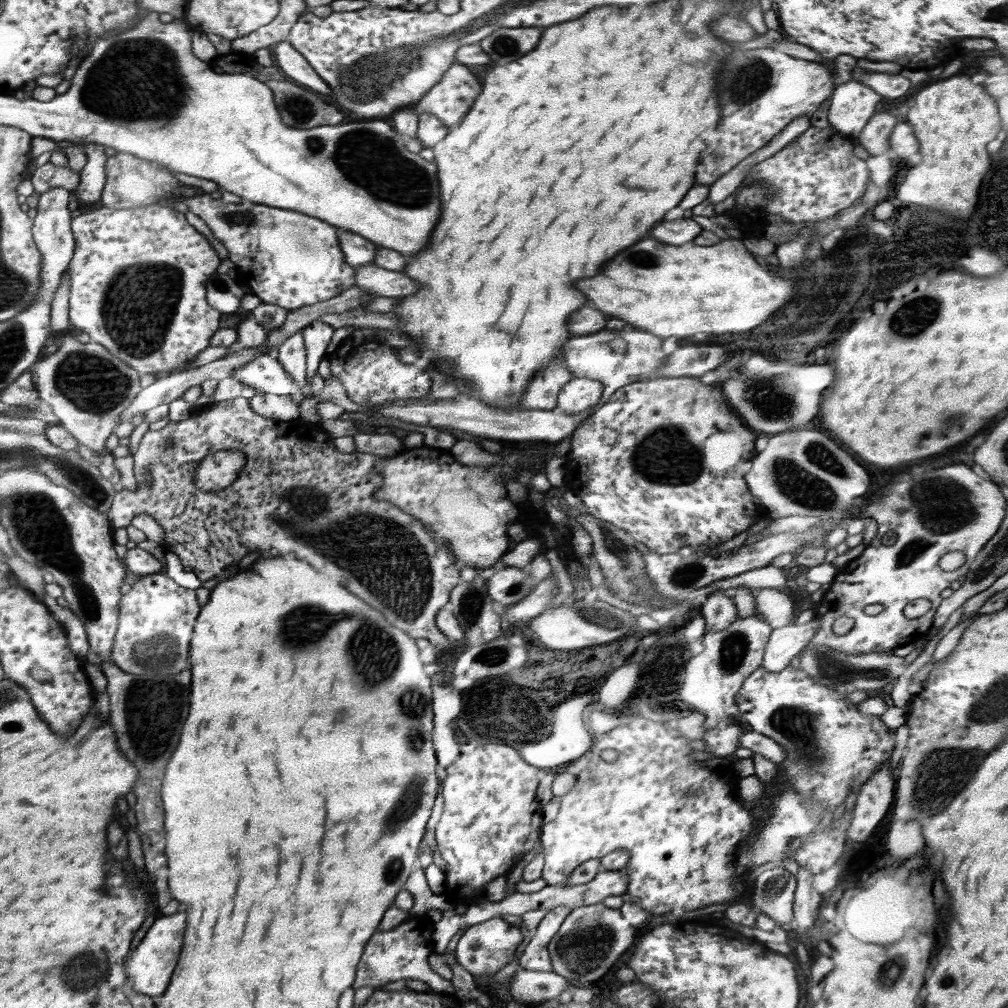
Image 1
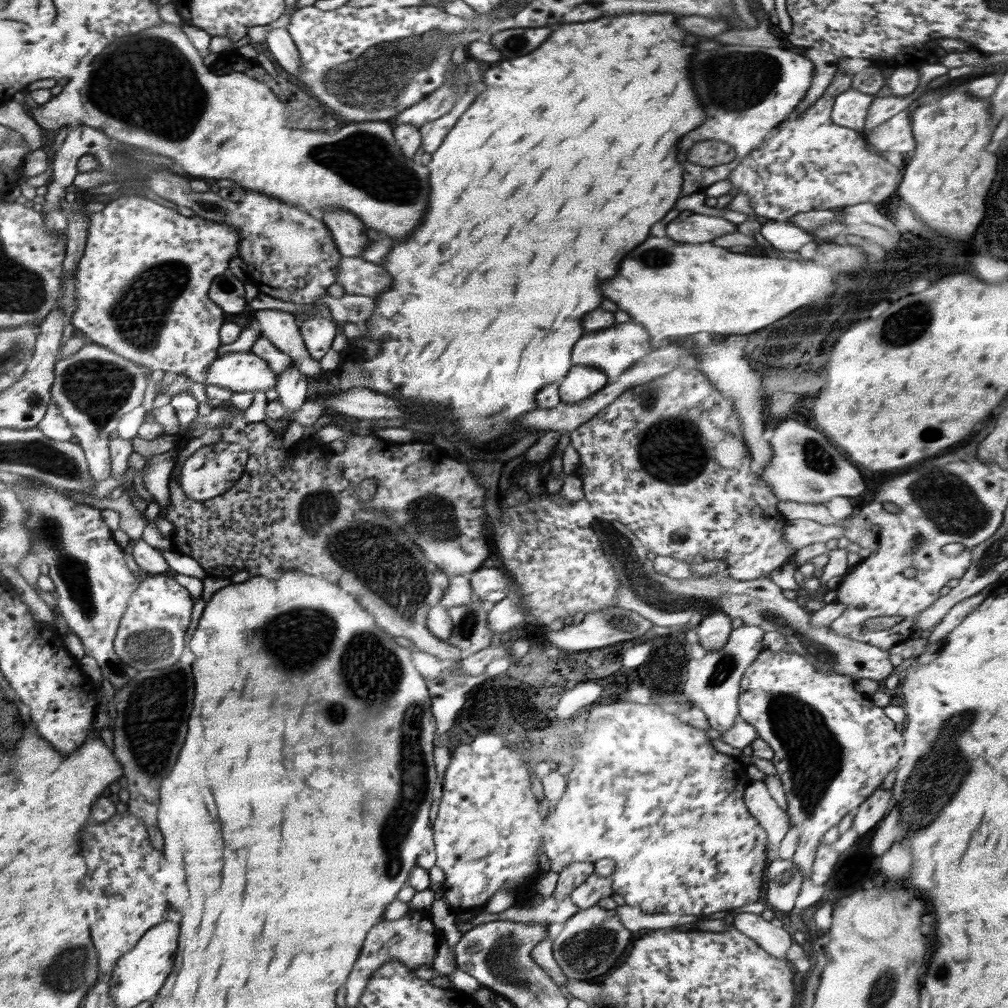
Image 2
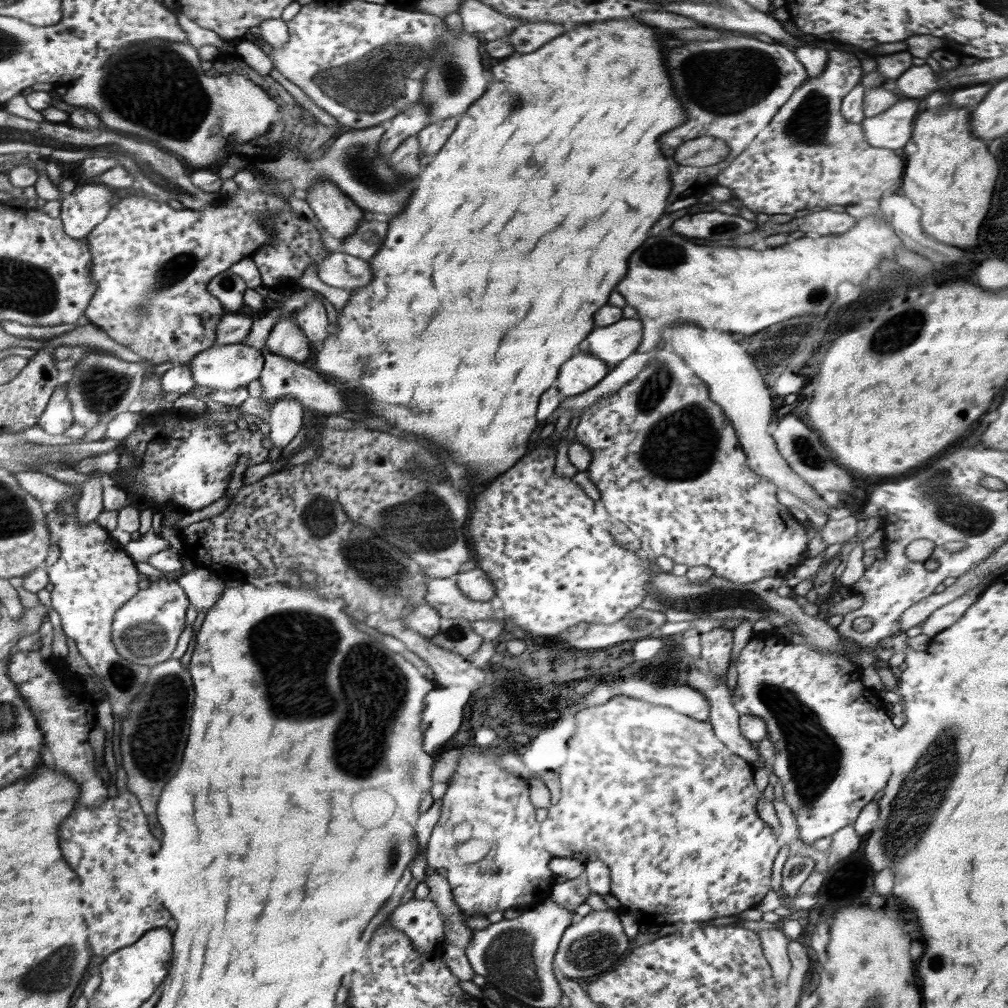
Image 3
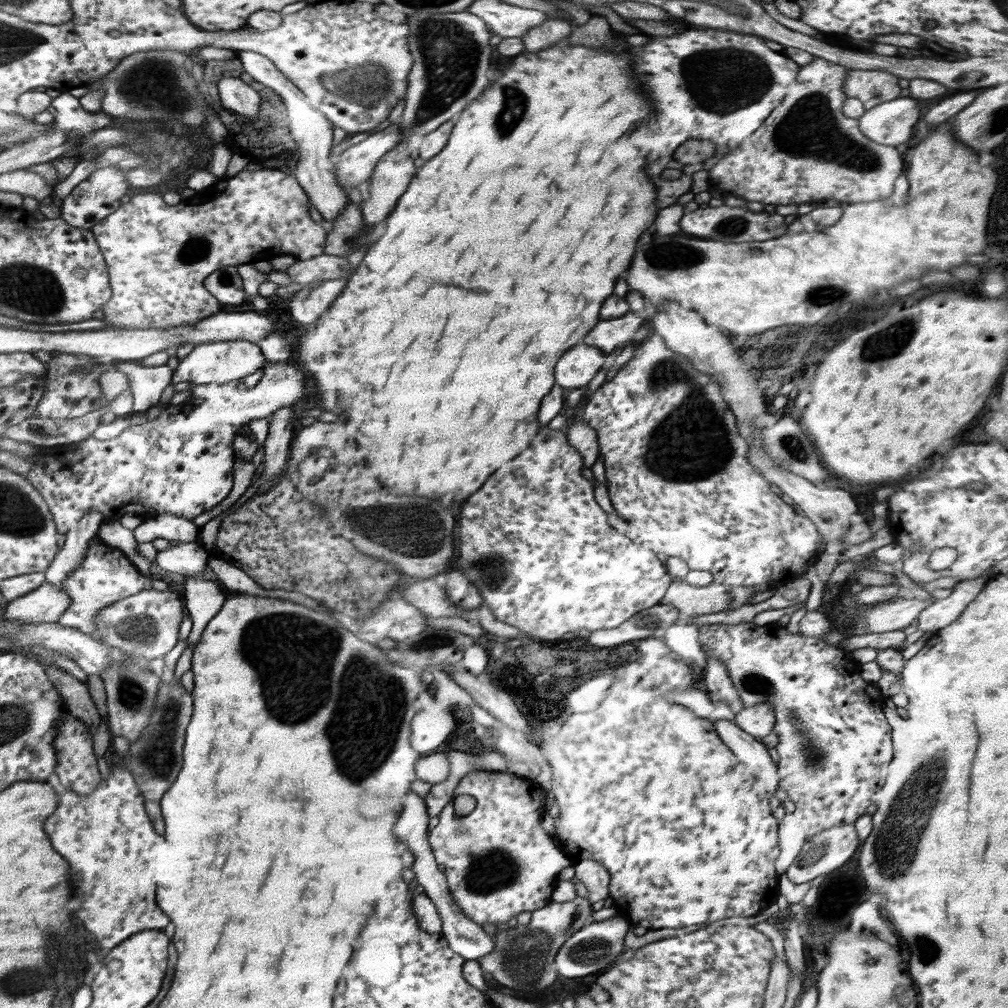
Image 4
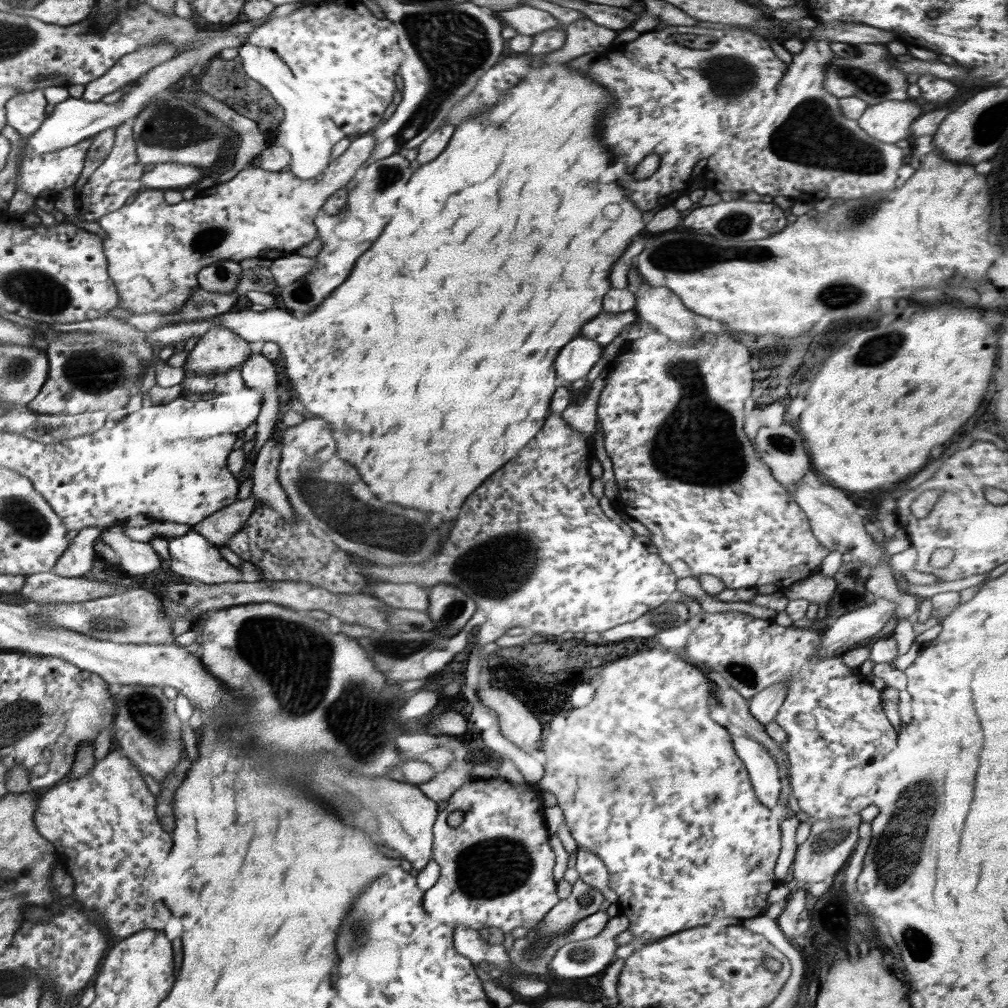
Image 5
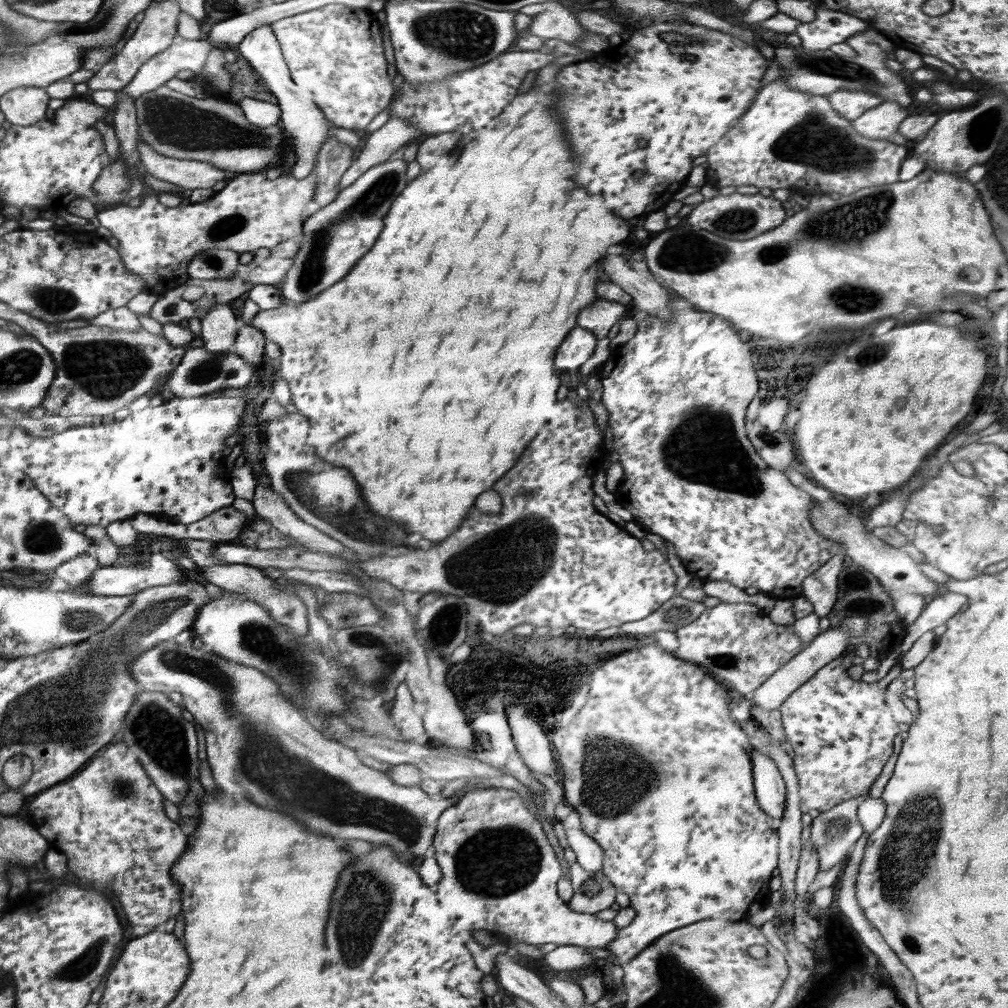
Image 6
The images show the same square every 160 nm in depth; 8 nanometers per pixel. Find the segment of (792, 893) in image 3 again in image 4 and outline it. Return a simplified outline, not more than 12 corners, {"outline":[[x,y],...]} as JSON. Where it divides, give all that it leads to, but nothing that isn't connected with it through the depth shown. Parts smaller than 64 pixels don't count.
{"outline":[[840,824],[804,843],[785,875],[794,884],[844,866],[861,846]]}

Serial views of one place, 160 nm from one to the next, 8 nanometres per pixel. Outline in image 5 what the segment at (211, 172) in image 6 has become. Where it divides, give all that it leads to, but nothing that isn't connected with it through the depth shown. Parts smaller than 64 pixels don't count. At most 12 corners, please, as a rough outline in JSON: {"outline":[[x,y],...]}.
{"outline":[[155,163],[141,176],[150,189],[189,187],[202,178],[196,165]]}

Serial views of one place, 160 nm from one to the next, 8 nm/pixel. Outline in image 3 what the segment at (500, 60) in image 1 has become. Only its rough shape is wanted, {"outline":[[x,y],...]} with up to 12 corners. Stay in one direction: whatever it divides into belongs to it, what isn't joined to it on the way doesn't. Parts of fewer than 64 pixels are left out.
{"outline":[[526,22],[506,38],[518,54],[530,54],[564,34],[562,24]]}

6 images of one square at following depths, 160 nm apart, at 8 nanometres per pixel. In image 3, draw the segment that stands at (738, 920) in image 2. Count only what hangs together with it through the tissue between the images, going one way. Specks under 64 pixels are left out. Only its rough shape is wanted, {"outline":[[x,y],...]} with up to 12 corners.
{"outline":[[777,928],[757,932],[772,978],[783,991],[791,972],[789,940]]}

